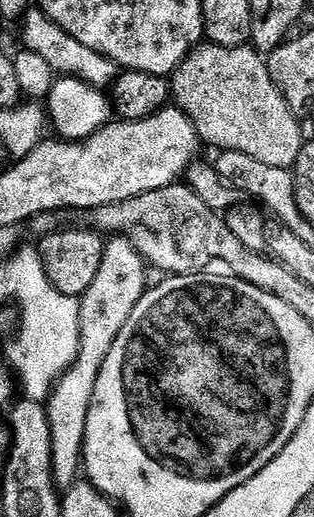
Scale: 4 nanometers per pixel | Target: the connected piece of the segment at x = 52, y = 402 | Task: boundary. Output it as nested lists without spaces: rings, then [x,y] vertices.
[[[110,239],[105,246],[103,262],[99,262],[99,274],[95,274],[95,282],[91,282],[91,286],[87,286],[87,290],[79,298],[81,348],[77,351],[76,363],[53,385],[45,410],[53,446],[53,475],[60,479],[62,476],[65,482],[72,481],[76,477],[73,475],[79,472],[79,461],[85,446],[87,414],[93,407],[95,382],[99,378],[103,362],[107,362],[107,354],[111,354],[111,346],[115,346],[115,338],[119,338],[119,330],[127,326],[131,310],[135,310],[135,306],[141,301],[141,295],[147,291],[145,271],[145,261],[129,240]]]

